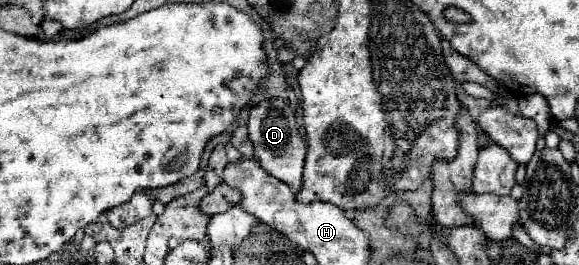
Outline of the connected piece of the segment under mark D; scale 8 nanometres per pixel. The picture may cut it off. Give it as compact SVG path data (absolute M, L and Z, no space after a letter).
M271 98L271 100L261 100L259 104L251 106L247 128L249 128L249 138L253 142L253 148L255 148L255 158L261 162L261 166L267 172L271 172L271 176L283 180L295 192L299 192L303 186L303 164L305 164L307 144L301 136L295 110L289 108L289 102L283 98Z

